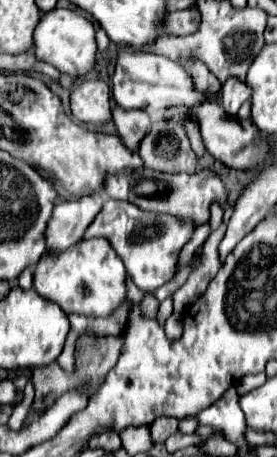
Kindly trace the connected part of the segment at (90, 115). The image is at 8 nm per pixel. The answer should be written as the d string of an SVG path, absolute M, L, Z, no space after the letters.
M83 80L71 94L71 112L85 124L111 122L111 92L103 80Z

